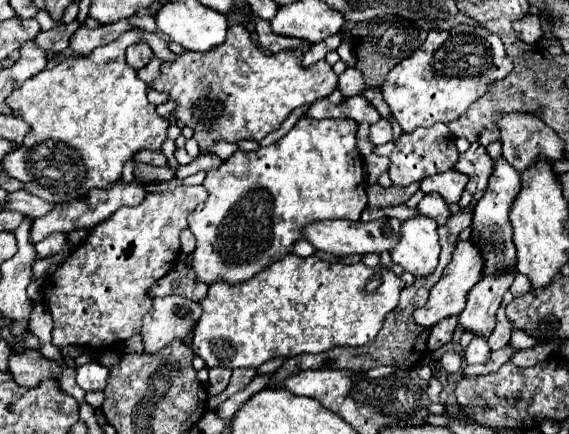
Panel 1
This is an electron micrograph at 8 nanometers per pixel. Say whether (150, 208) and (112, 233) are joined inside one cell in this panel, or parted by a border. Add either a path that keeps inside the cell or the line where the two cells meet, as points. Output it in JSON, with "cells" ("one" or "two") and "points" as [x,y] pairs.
{"cells":"one","points":[[140,228],[128,233]]}

